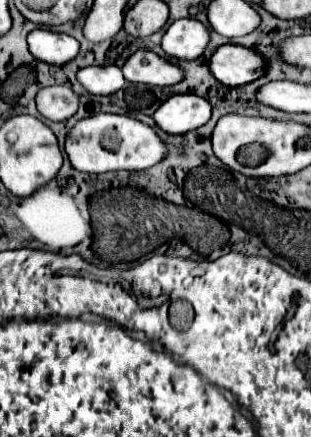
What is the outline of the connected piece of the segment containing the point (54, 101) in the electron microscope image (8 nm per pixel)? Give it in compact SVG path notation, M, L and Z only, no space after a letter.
M65 85L43 87L37 93L37 109L43 117L51 121L67 121L77 113L77 107L79 95Z

